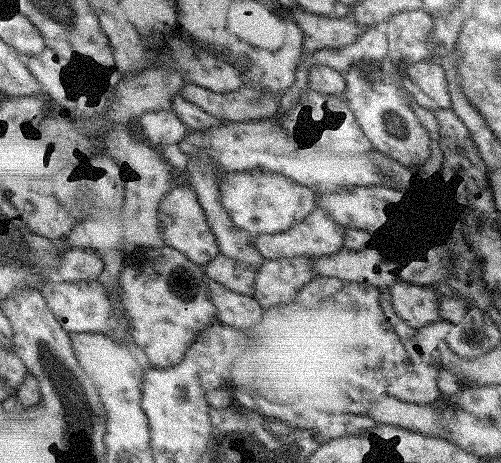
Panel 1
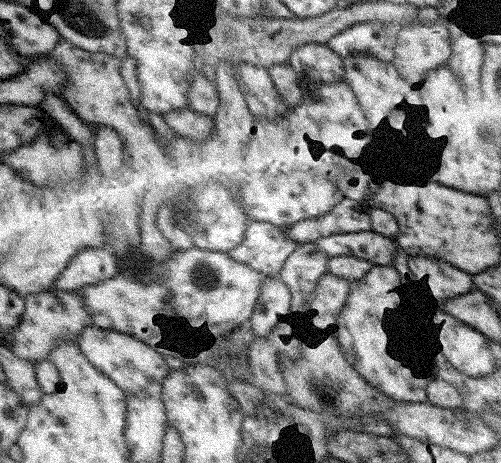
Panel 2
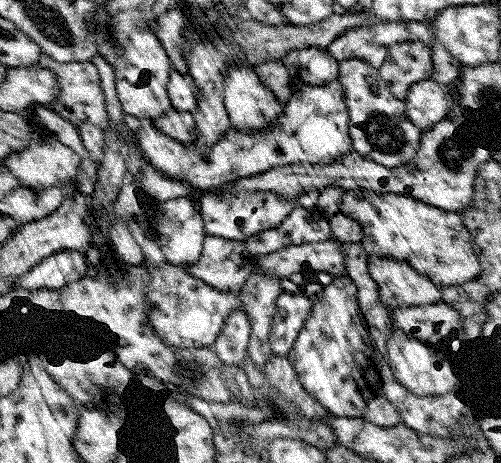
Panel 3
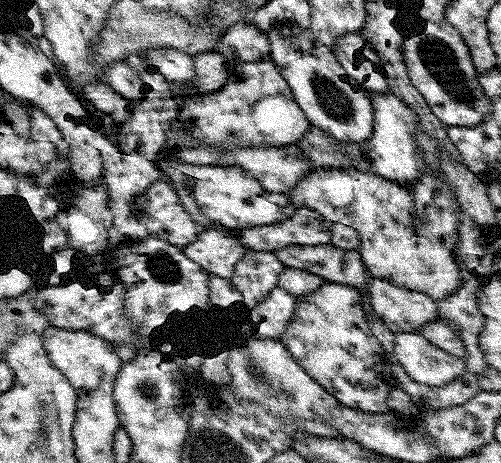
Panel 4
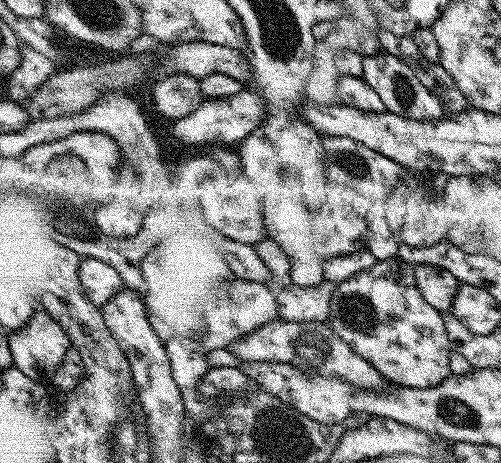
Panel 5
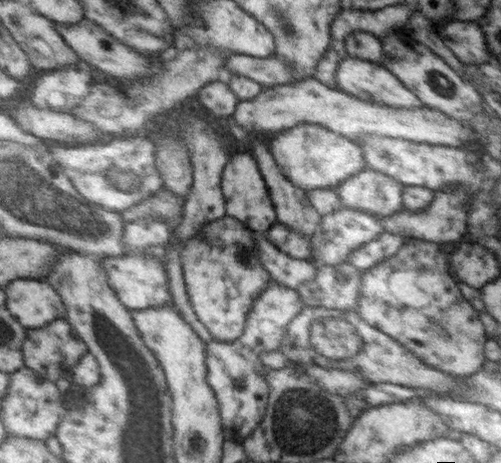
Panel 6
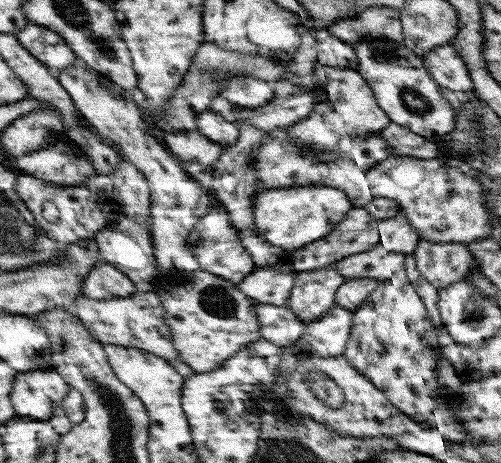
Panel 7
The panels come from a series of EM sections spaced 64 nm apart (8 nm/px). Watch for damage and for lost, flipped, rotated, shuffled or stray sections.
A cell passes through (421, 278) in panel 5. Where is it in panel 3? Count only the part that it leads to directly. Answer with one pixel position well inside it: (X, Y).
(401, 285)

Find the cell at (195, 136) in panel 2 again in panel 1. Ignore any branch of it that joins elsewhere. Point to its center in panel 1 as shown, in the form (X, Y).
(162, 127)

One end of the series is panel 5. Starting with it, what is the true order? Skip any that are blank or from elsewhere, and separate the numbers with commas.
5, 6, 1, 7, 4, 2, 3

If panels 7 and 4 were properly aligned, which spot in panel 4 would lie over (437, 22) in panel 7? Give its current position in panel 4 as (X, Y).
(344, 6)

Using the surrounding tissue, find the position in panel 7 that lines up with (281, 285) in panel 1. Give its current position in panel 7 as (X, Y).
(317, 292)

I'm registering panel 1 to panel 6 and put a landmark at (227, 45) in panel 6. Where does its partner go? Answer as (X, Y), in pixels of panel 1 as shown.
(173, 75)

